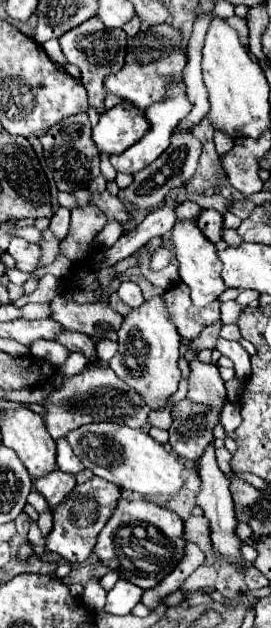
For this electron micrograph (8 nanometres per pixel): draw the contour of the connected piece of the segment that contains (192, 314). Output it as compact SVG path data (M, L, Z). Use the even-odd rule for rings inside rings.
M179 282L171 290L165 290L163 300L169 312L169 320L185 340L197 338L207 324L213 324L219 318L219 302L205 308L195 308L189 298L189 288L183 282Z

